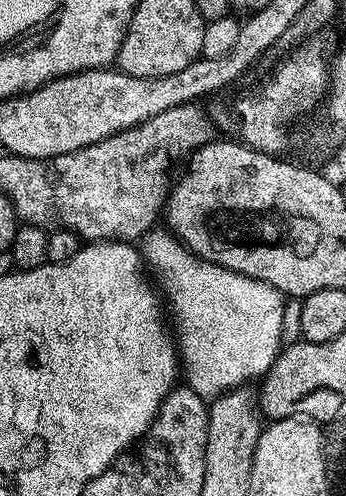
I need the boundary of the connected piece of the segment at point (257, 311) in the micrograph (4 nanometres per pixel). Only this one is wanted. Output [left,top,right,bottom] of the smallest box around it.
[144,231,287,399]

